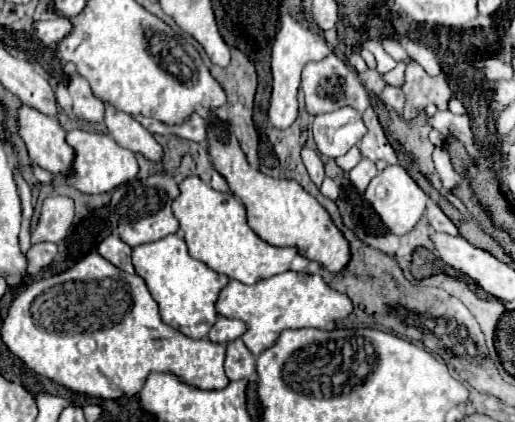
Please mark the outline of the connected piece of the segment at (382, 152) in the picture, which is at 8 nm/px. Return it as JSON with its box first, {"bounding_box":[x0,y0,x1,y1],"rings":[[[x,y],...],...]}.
{"bounding_box":[358,108,398,164],"rings":[[[368,108],[362,116],[364,116],[364,124],[366,124],[366,128],[368,128],[366,136],[364,136],[364,138],[360,140],[360,144],[358,144],[362,156],[368,158],[368,160],[372,160],[372,162],[384,160],[384,162],[388,162],[388,164],[398,164],[396,152],[394,152],[394,148],[390,148],[388,138],[384,136],[384,130],[382,130],[382,126],[380,126],[374,110]]]}

